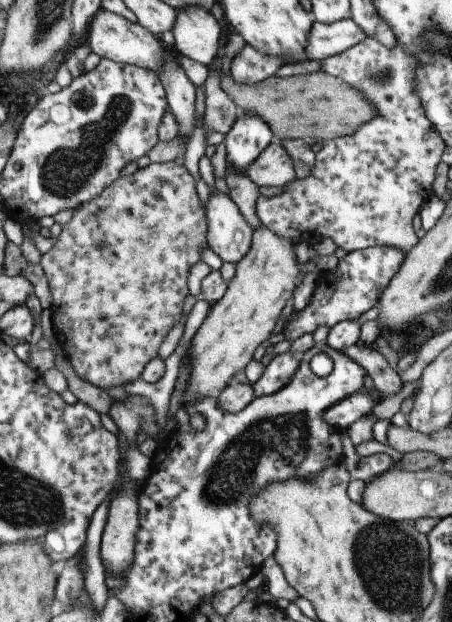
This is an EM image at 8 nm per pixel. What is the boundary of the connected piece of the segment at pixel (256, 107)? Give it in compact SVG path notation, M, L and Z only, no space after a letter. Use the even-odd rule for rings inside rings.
M222 70L218 77L220 87L236 104L238 113L257 115L271 129L275 141L284 138L328 141L346 137L374 117L374 106L361 91L321 70L286 77L271 76L252 85L237 84Z

